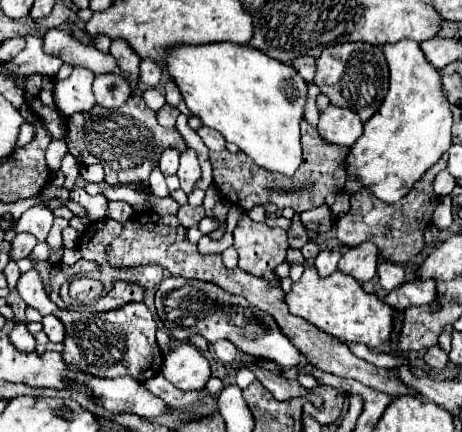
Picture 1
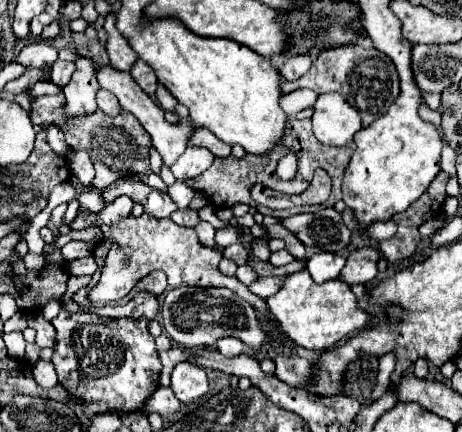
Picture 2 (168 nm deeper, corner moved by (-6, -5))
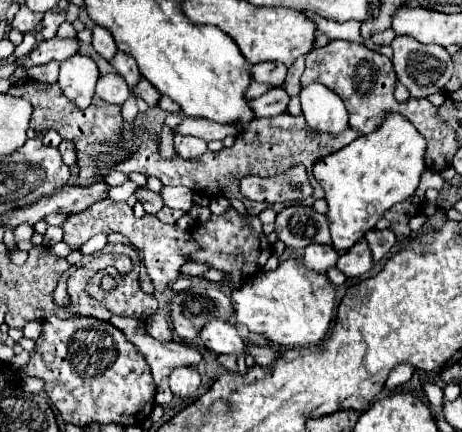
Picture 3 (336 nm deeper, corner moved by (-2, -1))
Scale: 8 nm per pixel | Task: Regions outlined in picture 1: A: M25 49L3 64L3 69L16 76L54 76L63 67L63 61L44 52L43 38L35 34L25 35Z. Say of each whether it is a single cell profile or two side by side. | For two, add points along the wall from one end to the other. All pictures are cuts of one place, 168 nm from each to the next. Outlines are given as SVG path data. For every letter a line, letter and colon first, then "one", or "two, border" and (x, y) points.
A: one

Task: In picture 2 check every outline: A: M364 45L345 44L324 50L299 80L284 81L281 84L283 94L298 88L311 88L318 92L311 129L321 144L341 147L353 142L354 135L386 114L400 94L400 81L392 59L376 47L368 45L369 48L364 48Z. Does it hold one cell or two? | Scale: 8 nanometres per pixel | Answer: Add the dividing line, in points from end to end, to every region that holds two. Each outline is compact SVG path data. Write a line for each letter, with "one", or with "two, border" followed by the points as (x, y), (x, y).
A: two, border (319, 94), (328, 91), (336, 91), (340, 94), (355, 109), (362, 127)

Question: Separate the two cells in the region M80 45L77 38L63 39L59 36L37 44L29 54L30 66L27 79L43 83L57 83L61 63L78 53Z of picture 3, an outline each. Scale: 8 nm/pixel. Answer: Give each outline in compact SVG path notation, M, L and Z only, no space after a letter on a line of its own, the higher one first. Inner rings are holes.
M59 36L49 38L37 44L29 54L33 65L45 65L51 61L64 62L68 57L78 53L80 45L77 38L63 39Z
M51 61L45 65L30 64L27 68L27 79L47 84L57 83L57 80L59 79L60 66L61 63L58 61Z

